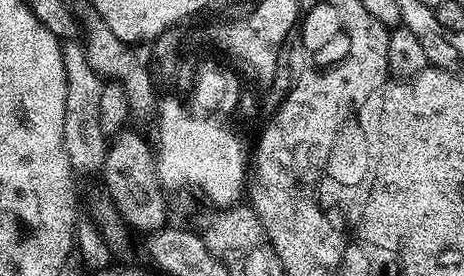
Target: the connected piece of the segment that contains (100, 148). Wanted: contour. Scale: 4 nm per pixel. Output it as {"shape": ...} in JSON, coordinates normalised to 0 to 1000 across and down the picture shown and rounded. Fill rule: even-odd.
{"shape":[[[172,145],[138,152],[131,181],[147,286],[144,417],[136,446],[136,489],[149,551],[149,587],[168,630],[207,630],[226,598],[226,565],[237,522],[213,424],[216,377],[222,362],[222,286],[196,243],[183,196],[183,167]]]}

